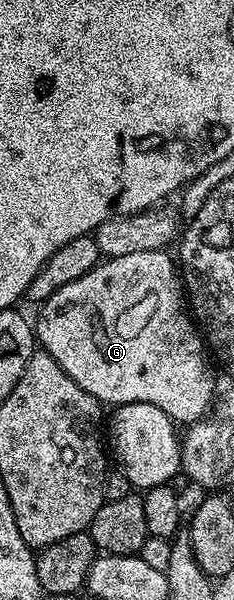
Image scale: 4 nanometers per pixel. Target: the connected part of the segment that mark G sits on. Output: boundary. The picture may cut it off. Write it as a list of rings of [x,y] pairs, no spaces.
[[[162,250],[160,252],[136,252],[135,254],[123,254],[102,259],[97,267],[87,274],[83,274],[83,278],[75,278],[75,282],[67,282],[67,286],[55,290],[55,294],[51,294],[51,298],[44,300],[40,305],[41,313],[38,314],[37,320],[35,319],[35,340],[38,345],[43,346],[43,351],[51,354],[51,358],[55,358],[55,362],[59,362],[59,366],[63,366],[63,370],[67,370],[67,374],[79,387],[87,390],[87,394],[94,396],[102,405],[150,403],[163,410],[178,425],[188,426],[196,424],[198,420],[202,419],[214,403],[213,372],[209,369],[210,357],[207,355],[203,337],[187,307],[187,293],[183,287],[181,273],[174,257],[172,260],[168,256],[169,254],[168,251]]]

